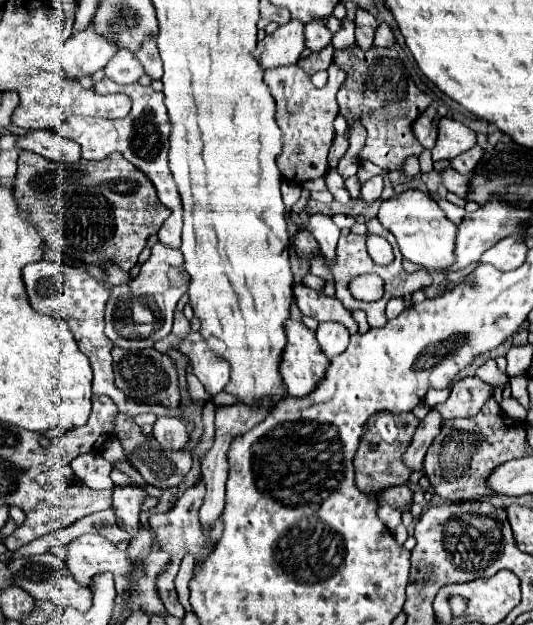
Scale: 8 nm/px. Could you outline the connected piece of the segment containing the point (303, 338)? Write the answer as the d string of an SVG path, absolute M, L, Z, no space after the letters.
M287 319L285 335L287 345L281 355L279 373L289 395L305 397L323 377L329 359L321 353L315 331L305 327L301 321Z

